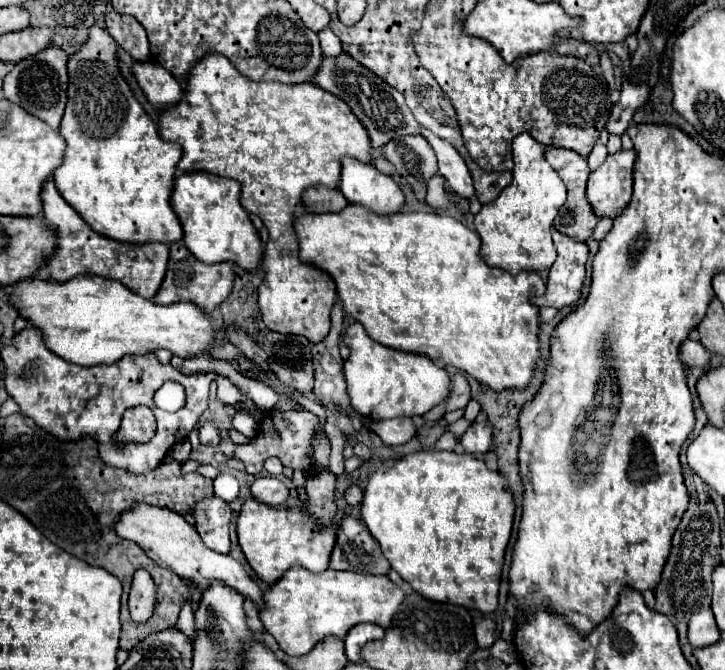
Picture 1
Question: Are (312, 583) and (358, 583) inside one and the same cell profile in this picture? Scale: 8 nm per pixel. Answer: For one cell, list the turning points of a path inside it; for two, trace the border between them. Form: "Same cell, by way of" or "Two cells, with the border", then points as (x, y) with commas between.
Same cell, by way of (335, 587)

